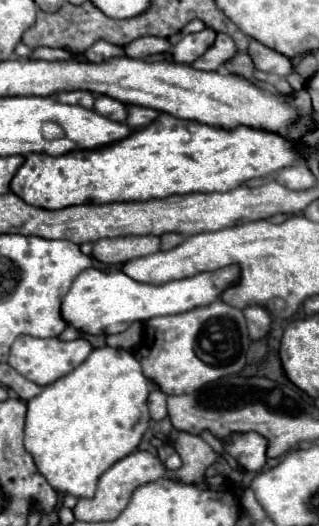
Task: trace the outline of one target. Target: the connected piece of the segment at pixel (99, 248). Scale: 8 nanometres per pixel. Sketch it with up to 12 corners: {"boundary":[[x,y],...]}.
{"boundary":[[157,236],[103,238],[93,258],[123,264],[159,250]]}

